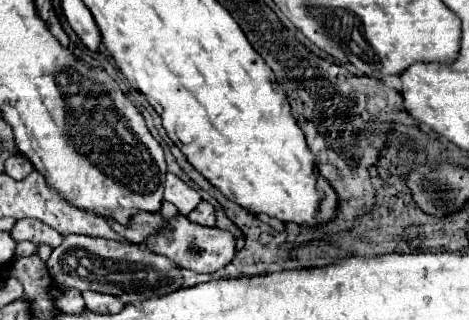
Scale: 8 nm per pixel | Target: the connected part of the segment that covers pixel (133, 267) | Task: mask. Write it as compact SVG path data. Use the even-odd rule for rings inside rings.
M65 236L63 244L51 252L47 262L49 276L69 288L77 288L81 292L95 290L103 294L119 296L125 304L141 302L153 296L165 296L183 288L183 274L179 266L173 266L165 256L151 252L145 246L137 246L125 240L103 240L89 236Z

